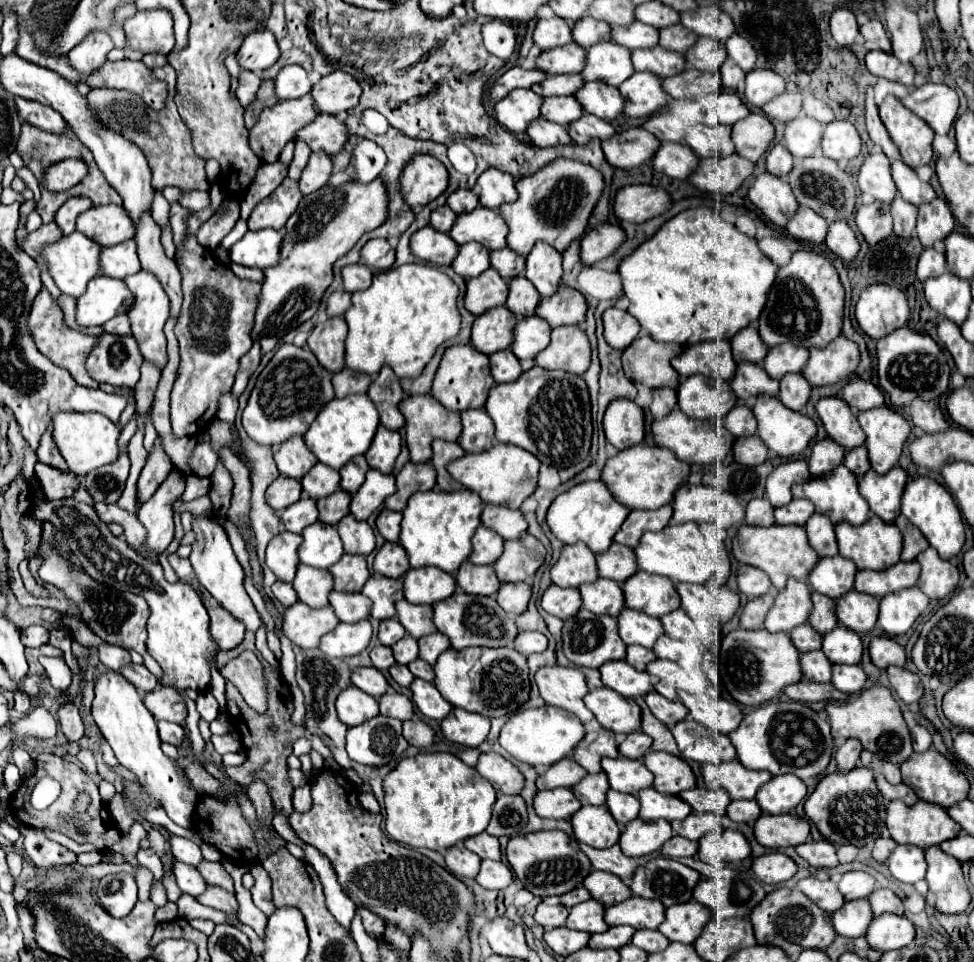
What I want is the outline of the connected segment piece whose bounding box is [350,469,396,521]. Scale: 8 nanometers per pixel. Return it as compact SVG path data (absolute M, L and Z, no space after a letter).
M370 469L366 473L364 485L358 489L356 495L352 495L350 513L358 521L366 521L392 493L396 493L394 475L384 475L378 469Z

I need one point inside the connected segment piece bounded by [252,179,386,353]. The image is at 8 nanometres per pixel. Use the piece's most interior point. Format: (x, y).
(327, 224)

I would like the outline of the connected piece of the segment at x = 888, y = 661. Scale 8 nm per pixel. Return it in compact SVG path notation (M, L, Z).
M874 637L868 651L870 651L872 663L878 669L886 669L890 665L904 667L904 661L906 661L904 649L894 639L890 639L890 637Z

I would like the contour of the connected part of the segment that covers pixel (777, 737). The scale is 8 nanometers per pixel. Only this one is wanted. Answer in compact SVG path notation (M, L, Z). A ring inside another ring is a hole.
M782 701L782 703L764 703L744 715L744 721L738 729L728 733L732 745L738 751L740 763L746 769L764 769L772 775L794 773L800 779L820 775L832 757L834 741L830 735L830 725L826 719L820 719L804 703Z

